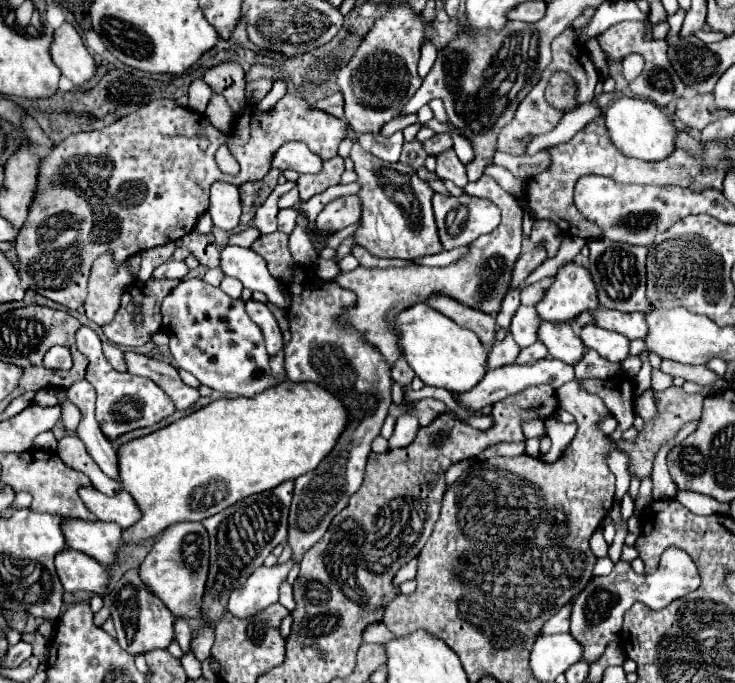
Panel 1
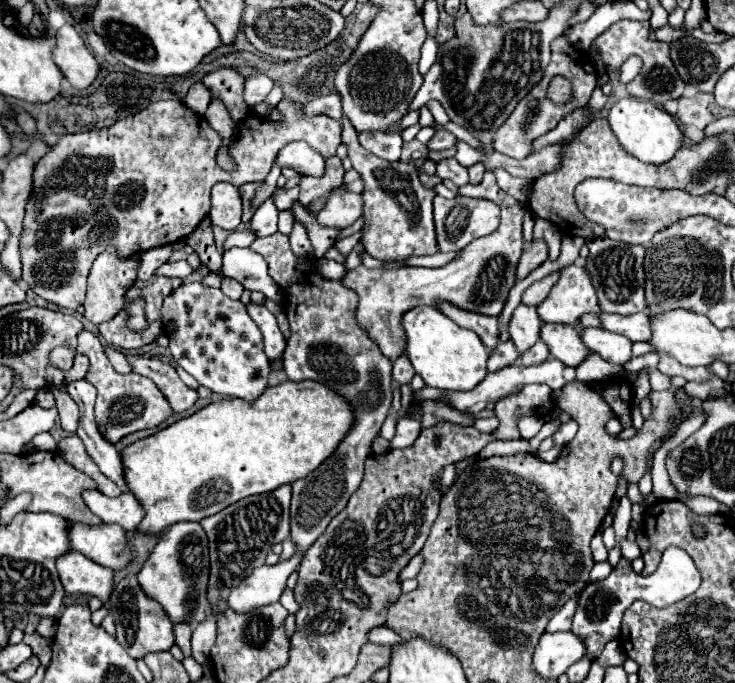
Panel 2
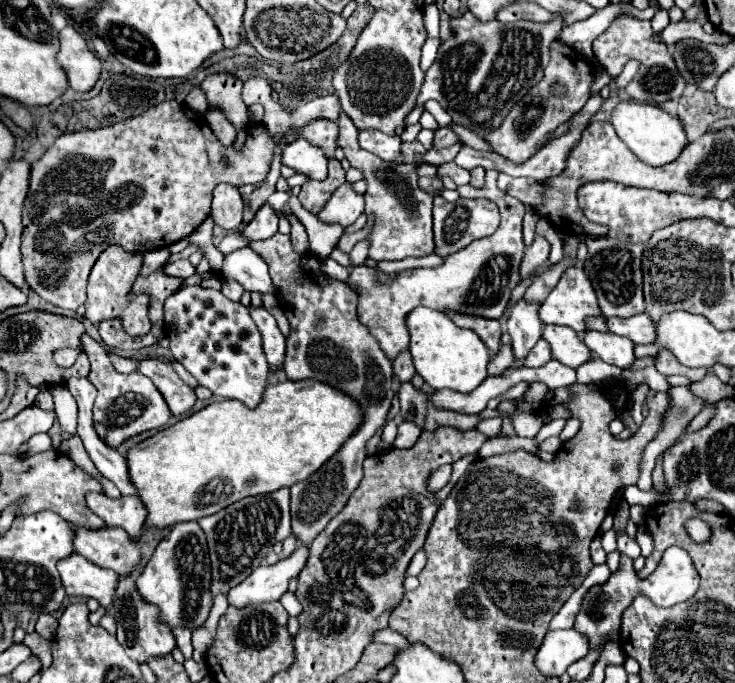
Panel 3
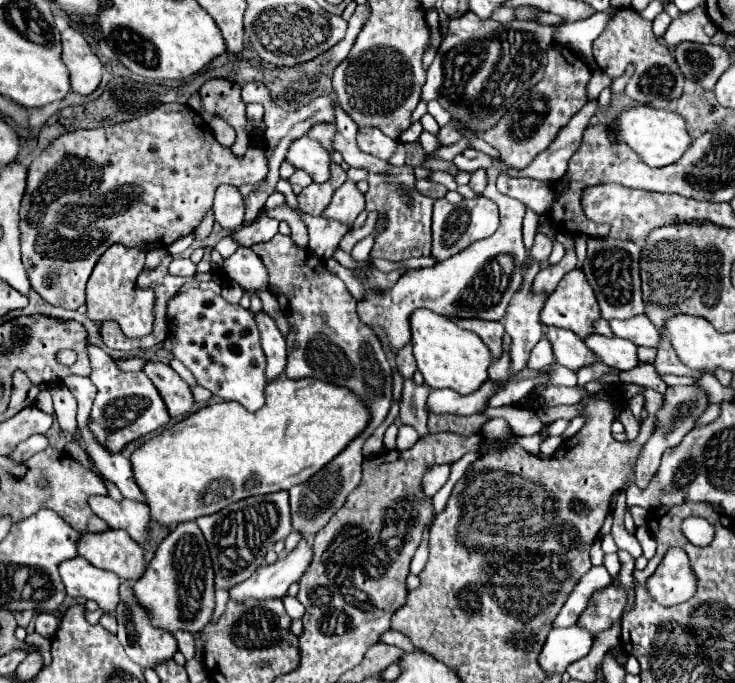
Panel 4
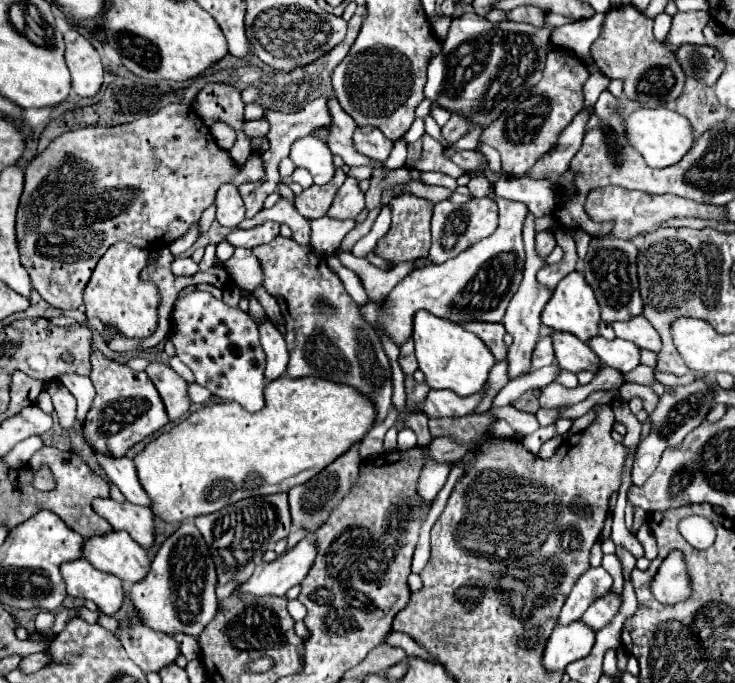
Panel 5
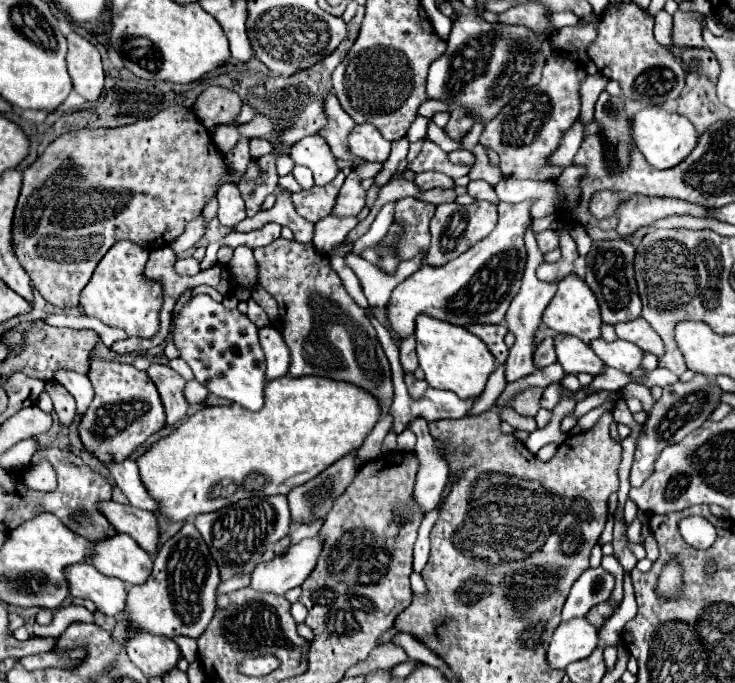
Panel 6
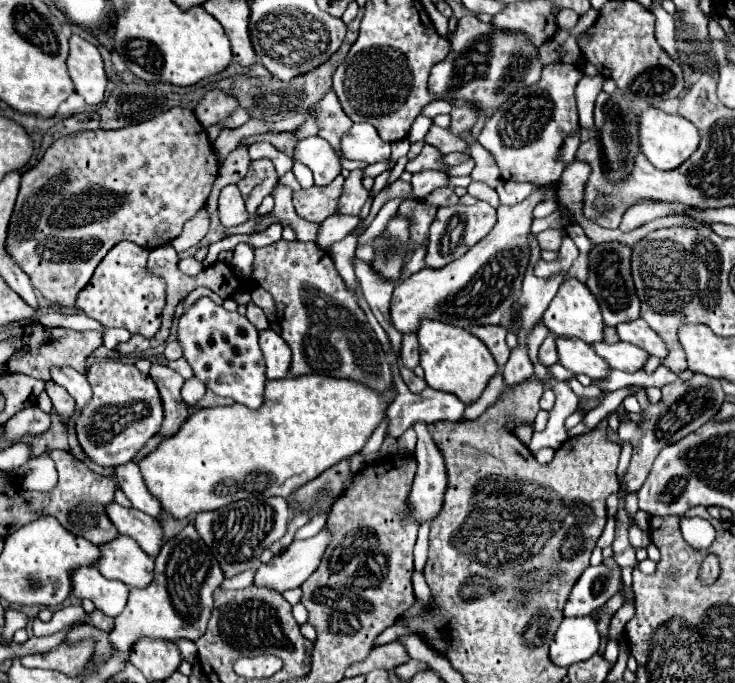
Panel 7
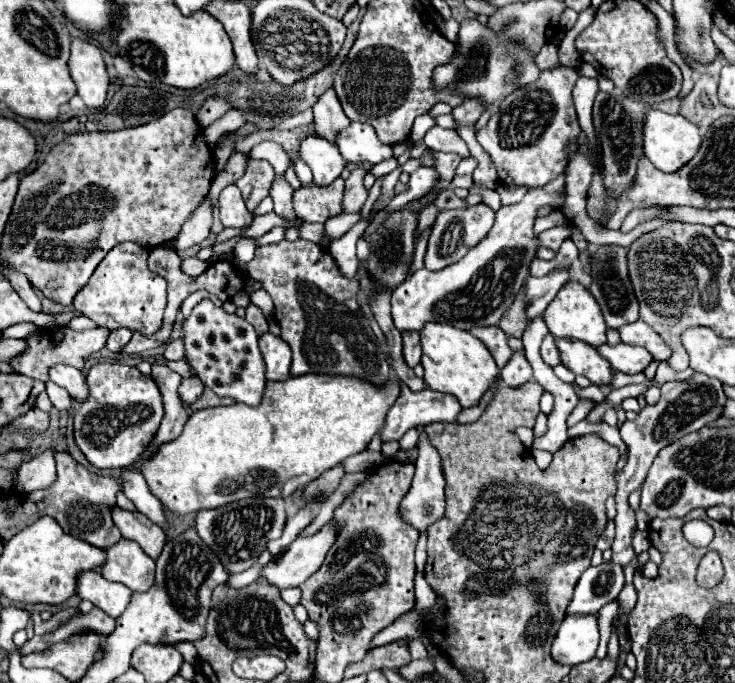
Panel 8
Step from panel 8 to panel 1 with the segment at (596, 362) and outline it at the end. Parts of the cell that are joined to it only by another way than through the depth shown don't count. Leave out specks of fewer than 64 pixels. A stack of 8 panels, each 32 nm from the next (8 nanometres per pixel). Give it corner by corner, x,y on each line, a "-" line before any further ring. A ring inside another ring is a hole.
542,320
536,336
542,344
546,344
552,358
564,360
568,364
576,364
582,358
582,340
574,334
570,324
552,324

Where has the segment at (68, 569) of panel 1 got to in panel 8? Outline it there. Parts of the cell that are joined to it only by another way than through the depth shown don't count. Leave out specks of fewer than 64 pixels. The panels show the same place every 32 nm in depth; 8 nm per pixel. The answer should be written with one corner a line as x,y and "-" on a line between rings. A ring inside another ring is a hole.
80,572
76,594
84,600
90,600
96,608
104,610
108,616
118,618
128,606
132,590
124,584
104,580
100,572

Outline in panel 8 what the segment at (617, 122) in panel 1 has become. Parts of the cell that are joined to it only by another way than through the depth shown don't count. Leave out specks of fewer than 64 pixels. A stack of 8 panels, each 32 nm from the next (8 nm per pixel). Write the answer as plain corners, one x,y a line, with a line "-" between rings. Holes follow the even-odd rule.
650,108
644,116
644,126
642,126
642,140
644,140
644,156
662,172
676,172
682,168
700,148
702,134
700,128
680,114
666,114
662,110

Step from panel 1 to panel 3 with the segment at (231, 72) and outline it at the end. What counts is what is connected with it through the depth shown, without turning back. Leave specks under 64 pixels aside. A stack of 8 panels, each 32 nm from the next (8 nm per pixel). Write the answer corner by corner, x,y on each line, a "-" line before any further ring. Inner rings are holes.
230,72
210,74
202,82
202,90
208,96
208,108
222,108
238,134
242,134
244,126
248,124
248,106
242,100
242,86
244,82

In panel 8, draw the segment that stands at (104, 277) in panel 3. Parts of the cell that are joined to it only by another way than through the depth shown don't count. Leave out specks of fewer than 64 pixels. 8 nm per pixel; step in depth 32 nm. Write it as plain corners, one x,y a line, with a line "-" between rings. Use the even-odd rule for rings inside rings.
120,242
118,246
114,246
106,254
106,258
98,264
98,268
94,270
88,284
80,290
80,296
74,298
74,310
88,316
98,326
104,326
104,328
110,328
110,330
112,328
128,328
132,332
152,336
160,328
162,312
166,308
166,280
148,270
146,258
148,258
148,250
134,244
134,242

